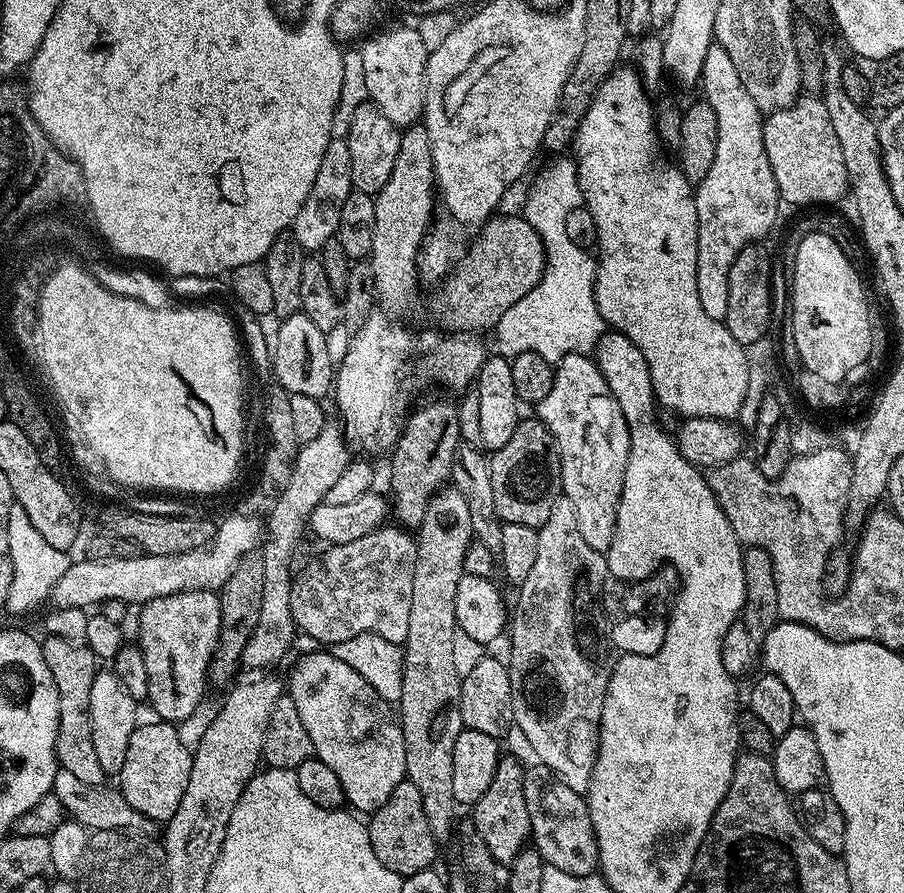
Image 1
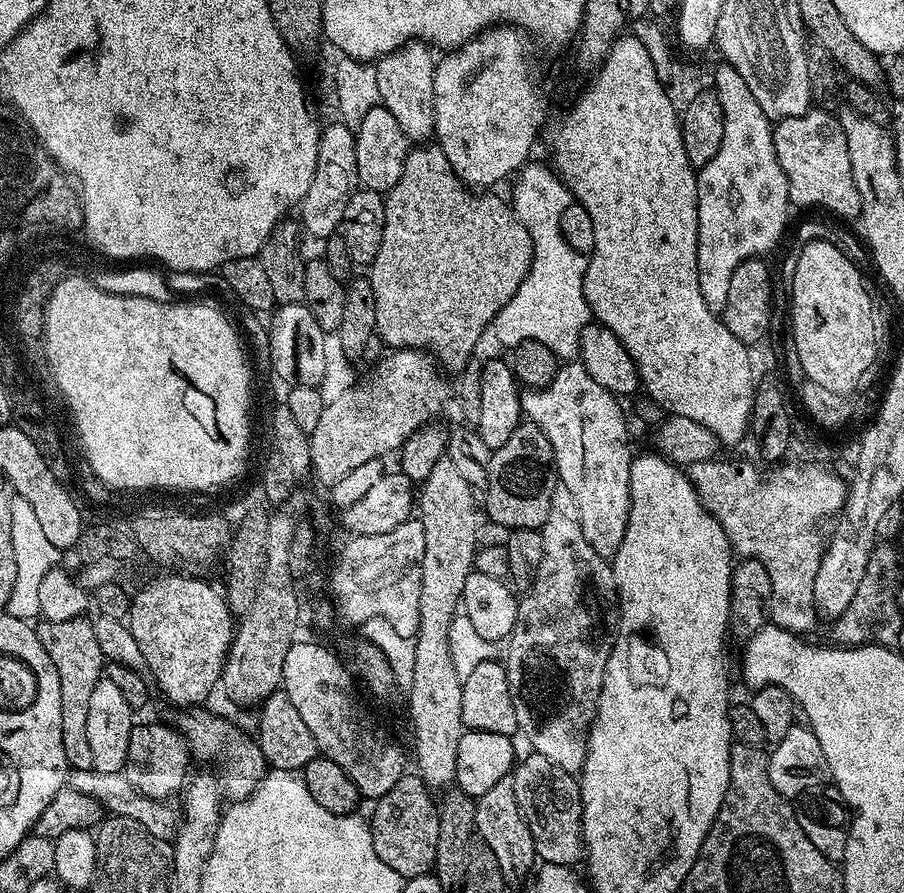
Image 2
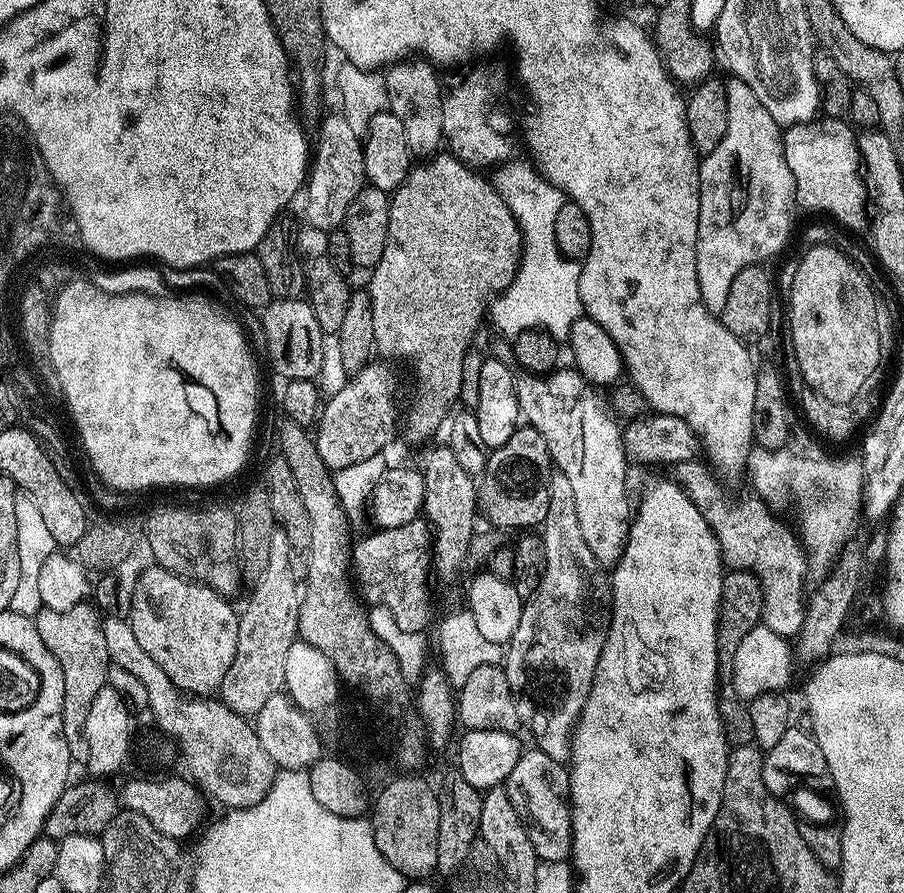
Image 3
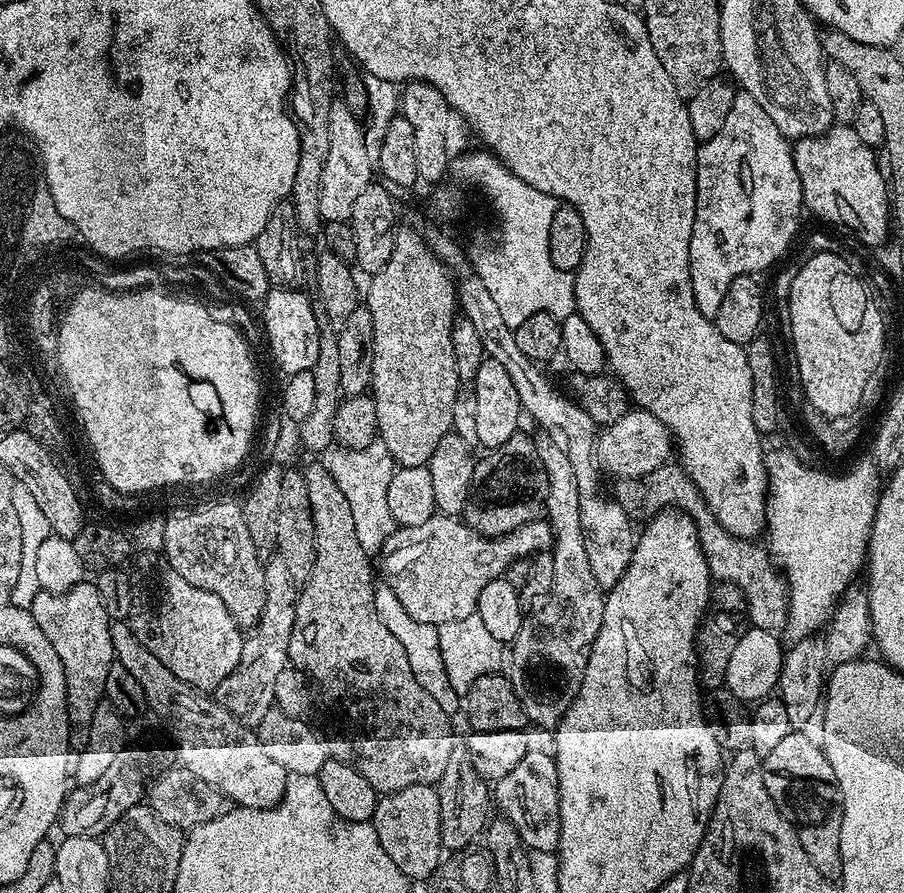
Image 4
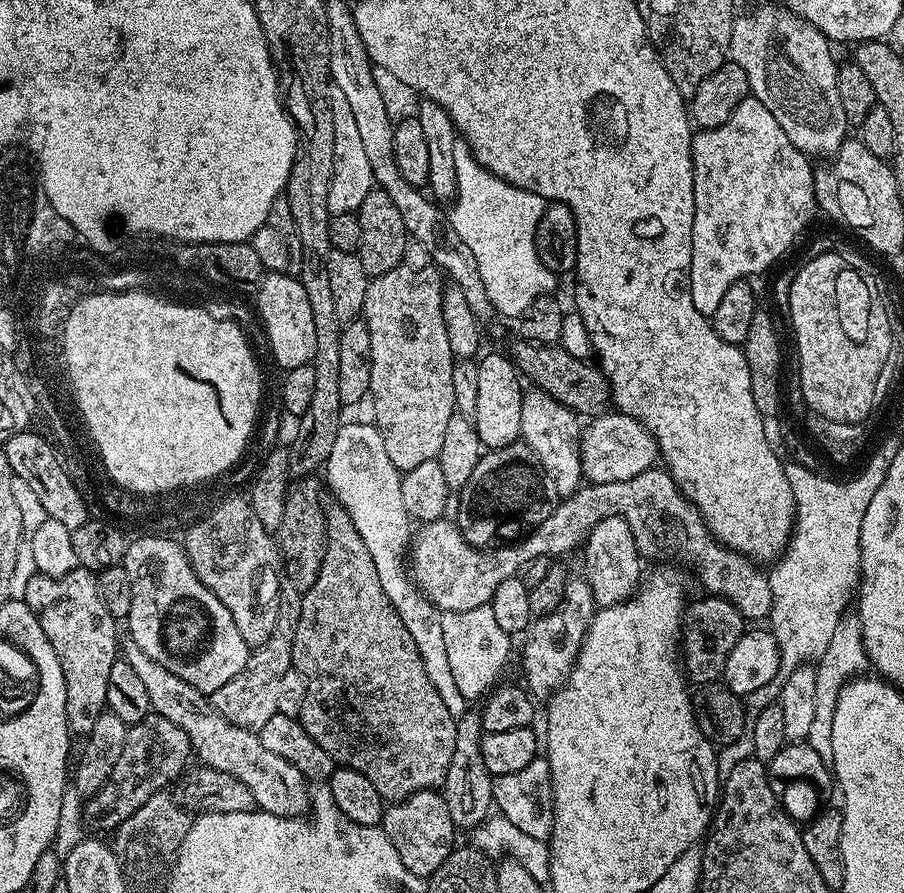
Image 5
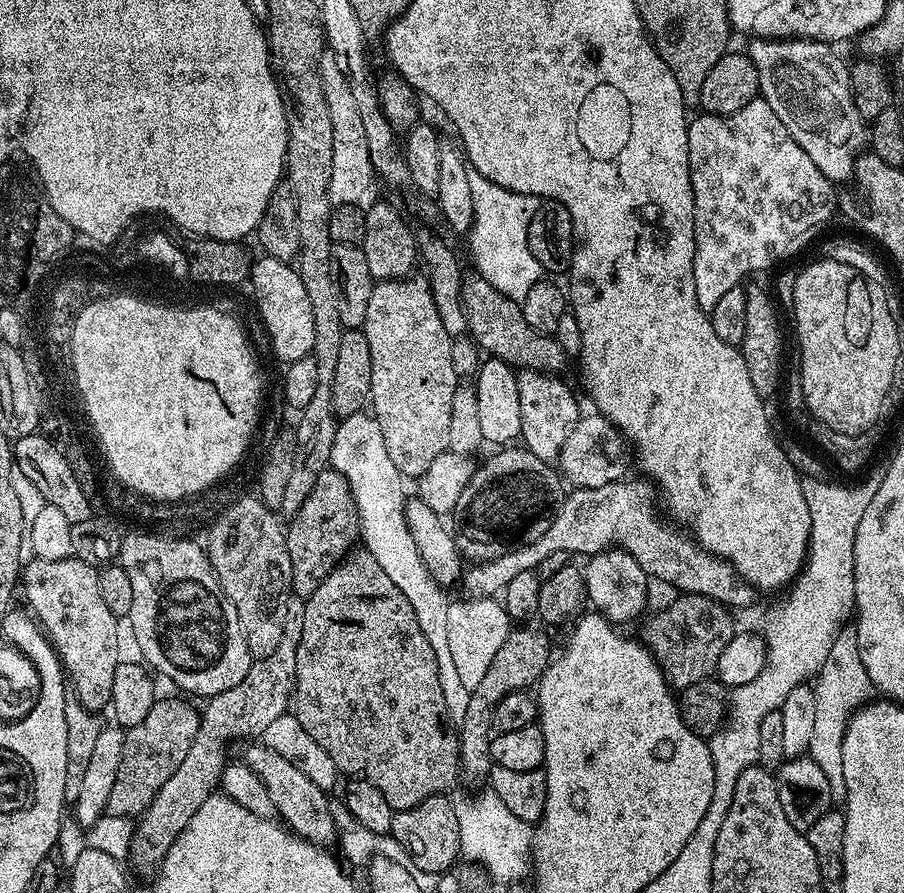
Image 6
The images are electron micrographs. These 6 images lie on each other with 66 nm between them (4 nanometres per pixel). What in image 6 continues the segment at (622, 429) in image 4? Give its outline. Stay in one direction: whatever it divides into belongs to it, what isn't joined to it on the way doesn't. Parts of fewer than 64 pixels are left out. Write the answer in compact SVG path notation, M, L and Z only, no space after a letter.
M599 414L581 415L577 424L569 430L569 436L565 440L565 444L561 448L558 457L558 468L562 473L563 479L567 481L572 488L593 488L594 486L606 486L614 484L617 480L625 479L628 468L628 452L630 456L630 444L625 440L619 430Z

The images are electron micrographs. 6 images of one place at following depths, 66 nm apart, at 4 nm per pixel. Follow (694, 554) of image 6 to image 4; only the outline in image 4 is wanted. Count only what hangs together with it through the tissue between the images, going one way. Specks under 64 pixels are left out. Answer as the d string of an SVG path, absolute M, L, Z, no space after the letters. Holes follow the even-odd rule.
M679 463L663 464L658 466L658 470L650 470L650 474L645 476L620 478L615 484L614 499L626 509L629 517L651 518L665 510L679 510L686 513L696 523L696 537L700 540L700 548L704 552L713 581L733 584L738 586L738 590L742 590L744 601L748 604L747 619L751 627L777 634L787 629L788 584L784 581L784 573L776 567L763 543L727 532L716 521L703 498L692 500L692 496L697 495L696 487ZM434 514L426 518L418 526L397 527L396 531L386 538L378 553L378 572L384 575L383 583L402 602L406 614L418 622L439 625L446 622L458 622L467 615L476 614L478 598L482 598L482 590L490 582L501 579L512 563L519 560L527 561L537 552L551 549L553 542L552 527L547 519L531 520L518 525L505 536L484 536L475 532L455 515Z

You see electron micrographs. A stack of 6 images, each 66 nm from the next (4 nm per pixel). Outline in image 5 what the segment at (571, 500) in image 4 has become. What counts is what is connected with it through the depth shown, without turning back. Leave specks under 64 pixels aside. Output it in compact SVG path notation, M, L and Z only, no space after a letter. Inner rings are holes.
M532 388L524 393L520 434L521 441L534 450L539 465L546 470L555 486L557 497L568 499L572 496L584 480L579 454L579 440L582 435L579 417L552 396ZM569 578L565 583L564 593L561 595L561 604L552 613L539 617L527 629L528 641L524 644L525 681L523 680L523 683L537 701L546 699L555 688L556 691L563 689L565 680L568 679L568 675L576 664L580 647L586 638L597 607L588 581L583 578L577 578L577 580Z

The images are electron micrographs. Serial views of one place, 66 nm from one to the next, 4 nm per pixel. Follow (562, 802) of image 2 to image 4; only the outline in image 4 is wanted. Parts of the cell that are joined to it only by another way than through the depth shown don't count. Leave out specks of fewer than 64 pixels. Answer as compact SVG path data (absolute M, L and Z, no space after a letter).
M529 750L526 758L506 774L506 778L495 781L494 804L500 807L499 815L518 830L524 847L532 852L556 852L560 847L560 787L558 766L551 751Z

